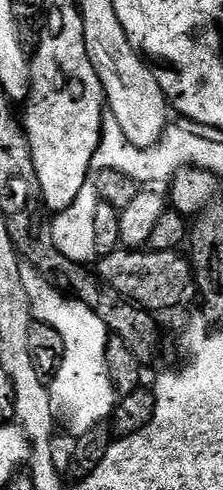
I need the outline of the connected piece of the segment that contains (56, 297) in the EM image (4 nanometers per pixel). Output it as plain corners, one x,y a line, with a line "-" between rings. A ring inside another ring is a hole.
20,260
19,271
21,283
30,301
33,321
52,328
62,340
62,360
52,382
49,381
49,394
52,404
59,411
64,410
68,416
72,436
77,438
105,423
116,409
118,395
106,370
106,348
110,331
86,304
82,304
74,296
63,295
60,290
54,289
28,261

